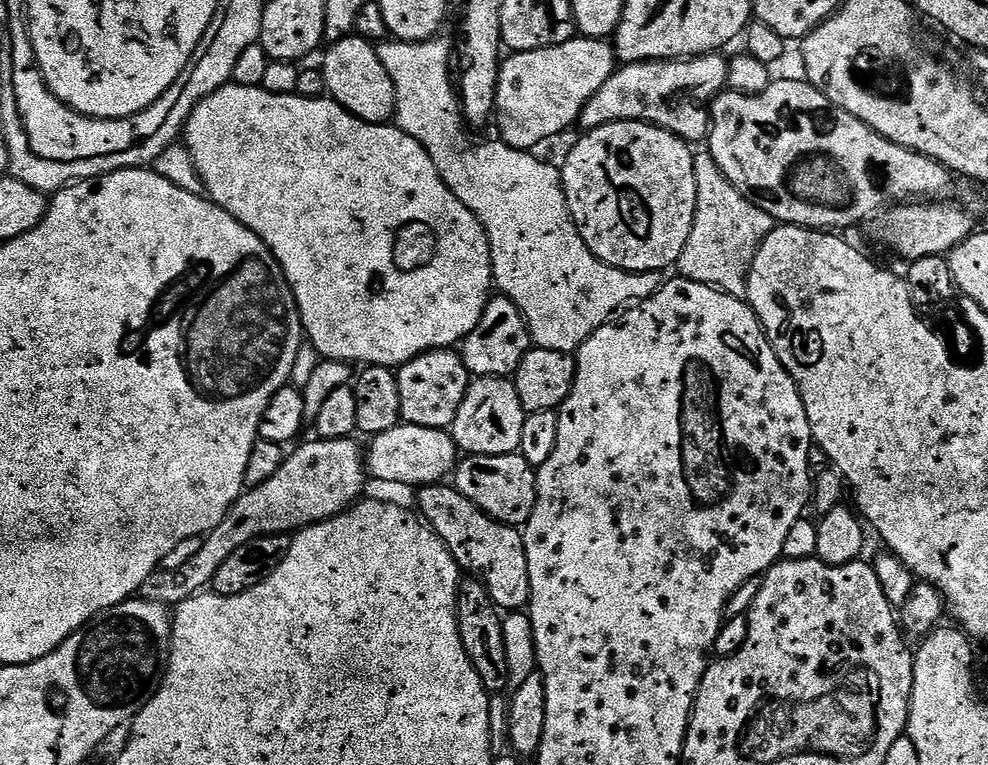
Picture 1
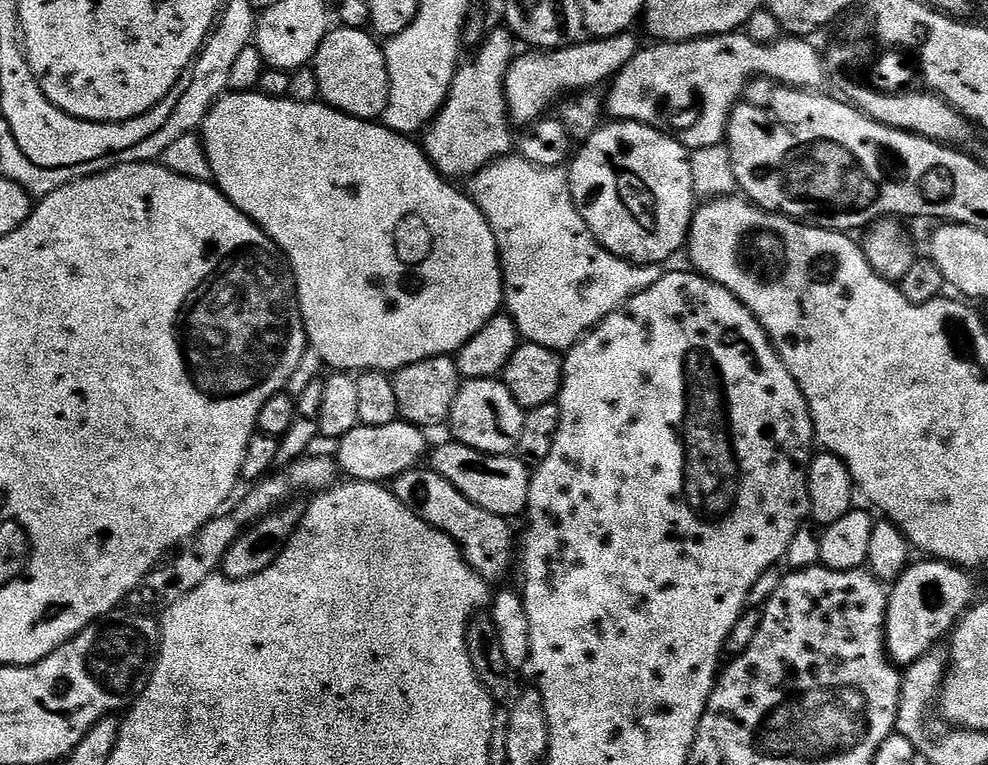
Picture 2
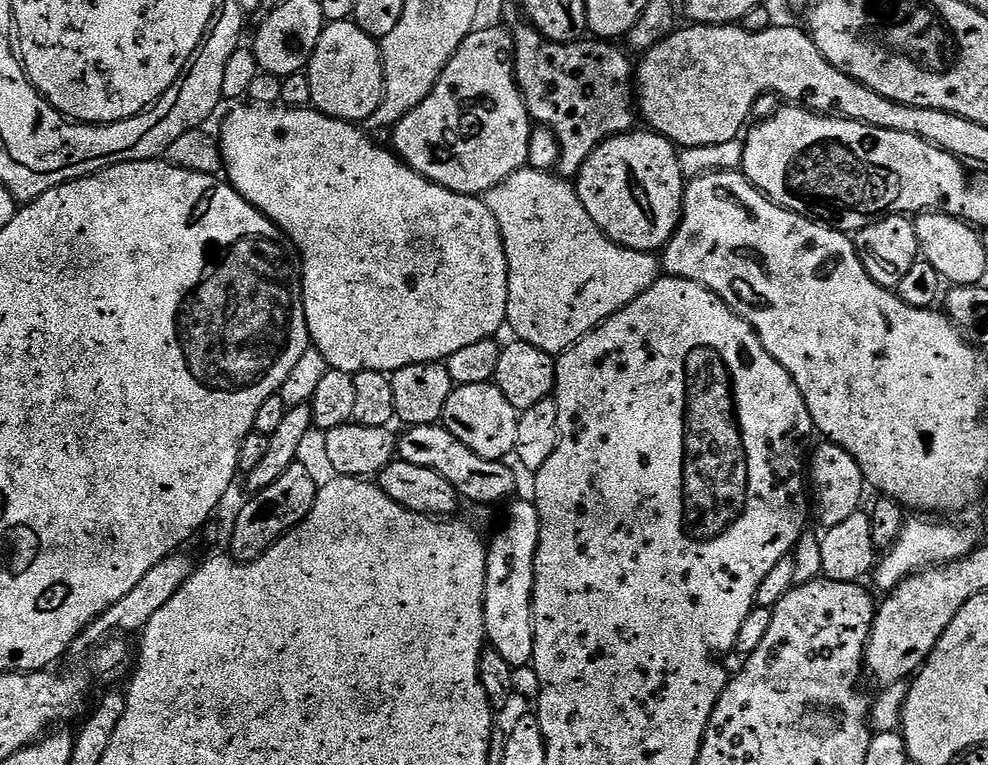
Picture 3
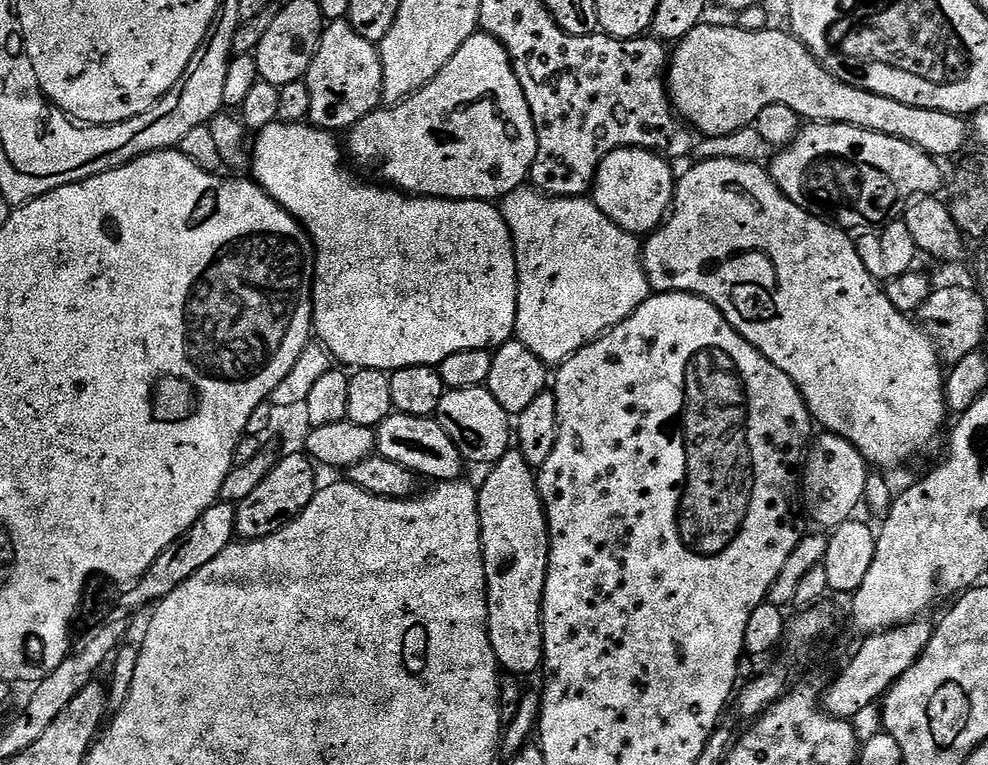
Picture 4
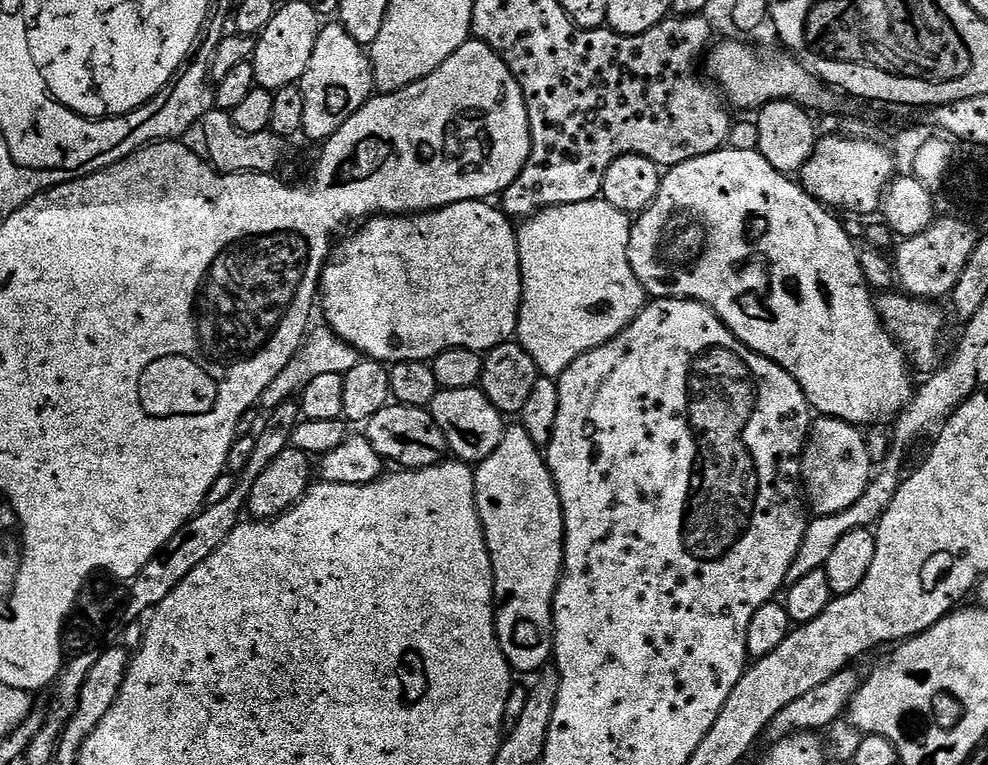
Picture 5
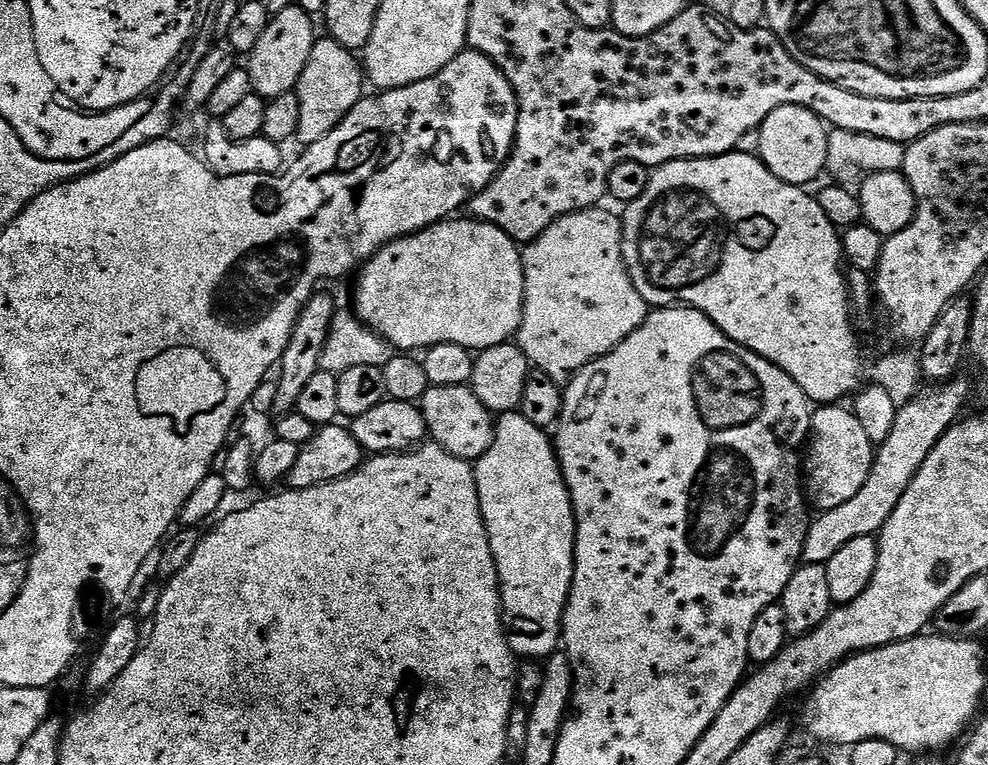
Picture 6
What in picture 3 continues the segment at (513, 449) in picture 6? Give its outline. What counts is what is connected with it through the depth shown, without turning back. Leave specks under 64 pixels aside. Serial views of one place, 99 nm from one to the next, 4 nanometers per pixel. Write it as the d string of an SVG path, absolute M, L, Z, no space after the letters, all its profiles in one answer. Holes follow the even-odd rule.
M513 499L504 512L500 529L487 541L486 586L484 587L484 635L487 643L513 670L527 669L534 654L532 595L534 594L534 558L540 537L540 519L531 499Z

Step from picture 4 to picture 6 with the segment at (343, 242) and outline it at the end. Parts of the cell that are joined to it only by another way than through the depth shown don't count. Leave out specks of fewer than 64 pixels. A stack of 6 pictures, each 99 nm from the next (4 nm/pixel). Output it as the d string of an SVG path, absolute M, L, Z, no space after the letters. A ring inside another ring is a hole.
M449 218L447 220L442 220L439 224L432 224L429 226L429 228L424 228L420 232L415 232L409 236L403 236L397 240L391 240L387 246L381 248L380 251L377 252L367 264L363 265L363 267L359 269L358 277L360 276L360 281L358 281L356 284L356 305L354 305L354 311L356 315L359 316L362 323L367 324L368 327L372 328L376 334L382 337L382 339L387 340L393 349L399 350L401 353L412 354L417 351L415 348L420 348L419 350L427 350L433 348L434 346L438 346L439 344L457 344L463 348L470 348L472 349L473 353L479 354L485 352L485 350L487 350L490 346L498 346L499 344L509 343L509 341L511 341L513 337L515 337L520 331L520 323L524 317L524 258L521 249L518 247L516 241L512 240L498 226L487 224L486 221L477 220L475 218L467 218L468 220L456 219L460 218Z

